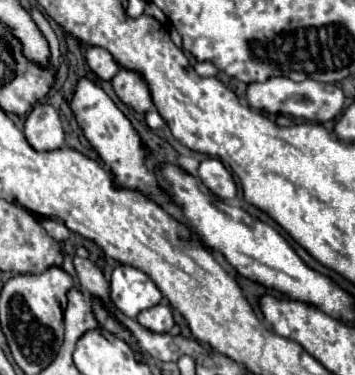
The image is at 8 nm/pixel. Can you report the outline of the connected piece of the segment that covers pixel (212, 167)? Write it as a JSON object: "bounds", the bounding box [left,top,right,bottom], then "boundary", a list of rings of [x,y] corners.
{"bounds":[198,159,236,199],"boundary":[[[204,159],[198,167],[198,179],[220,199],[236,197],[236,183],[220,159]]]}

